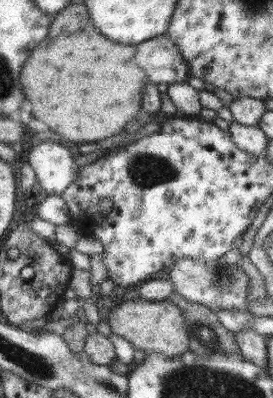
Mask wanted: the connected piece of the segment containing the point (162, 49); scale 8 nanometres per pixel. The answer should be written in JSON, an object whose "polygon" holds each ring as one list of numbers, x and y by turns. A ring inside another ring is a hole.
{"polygon":[[165,34,136,44,134,59,153,84,184,82,190,76,186,62]]}

